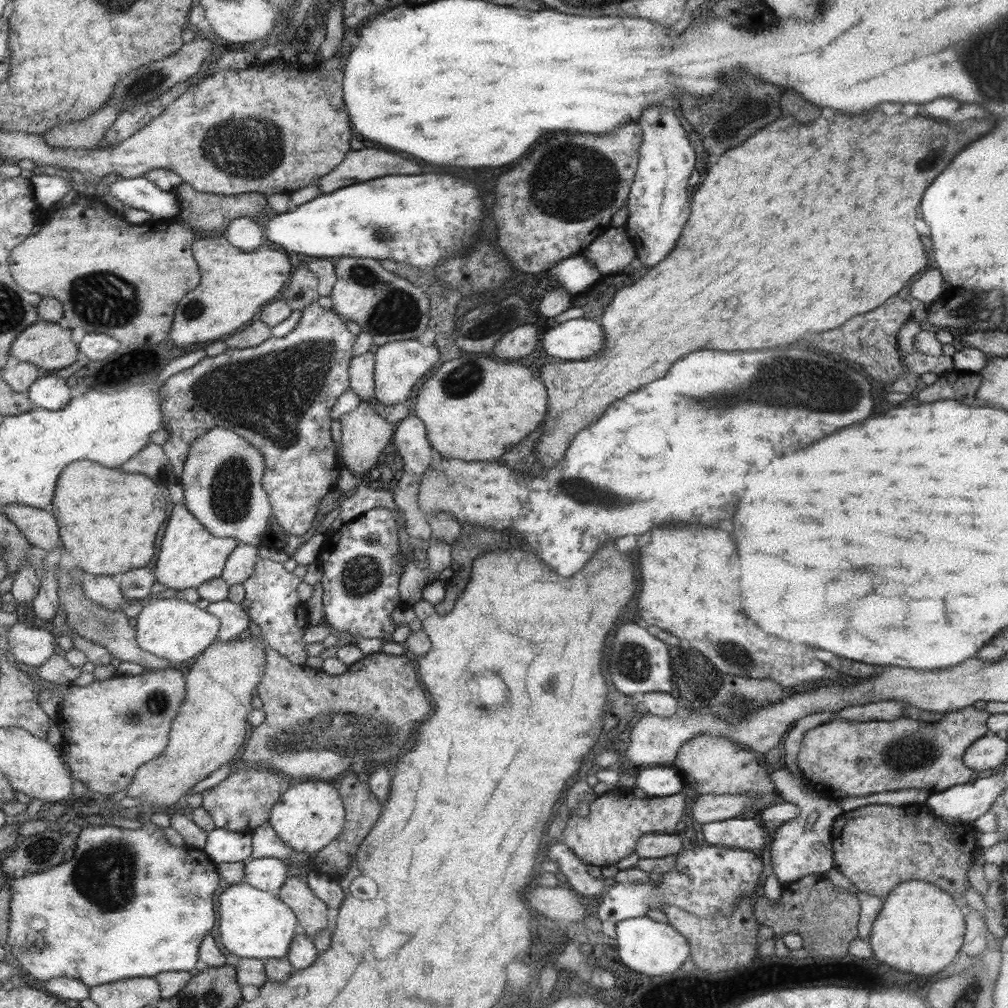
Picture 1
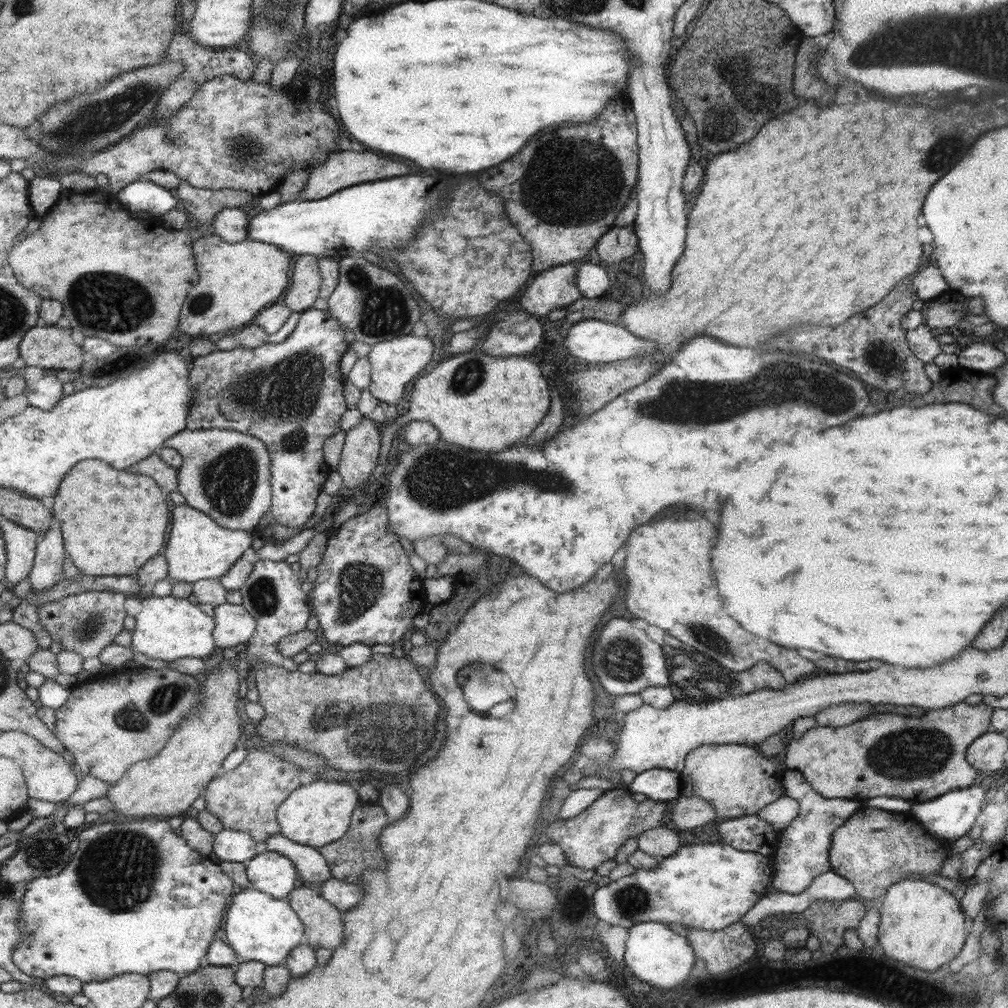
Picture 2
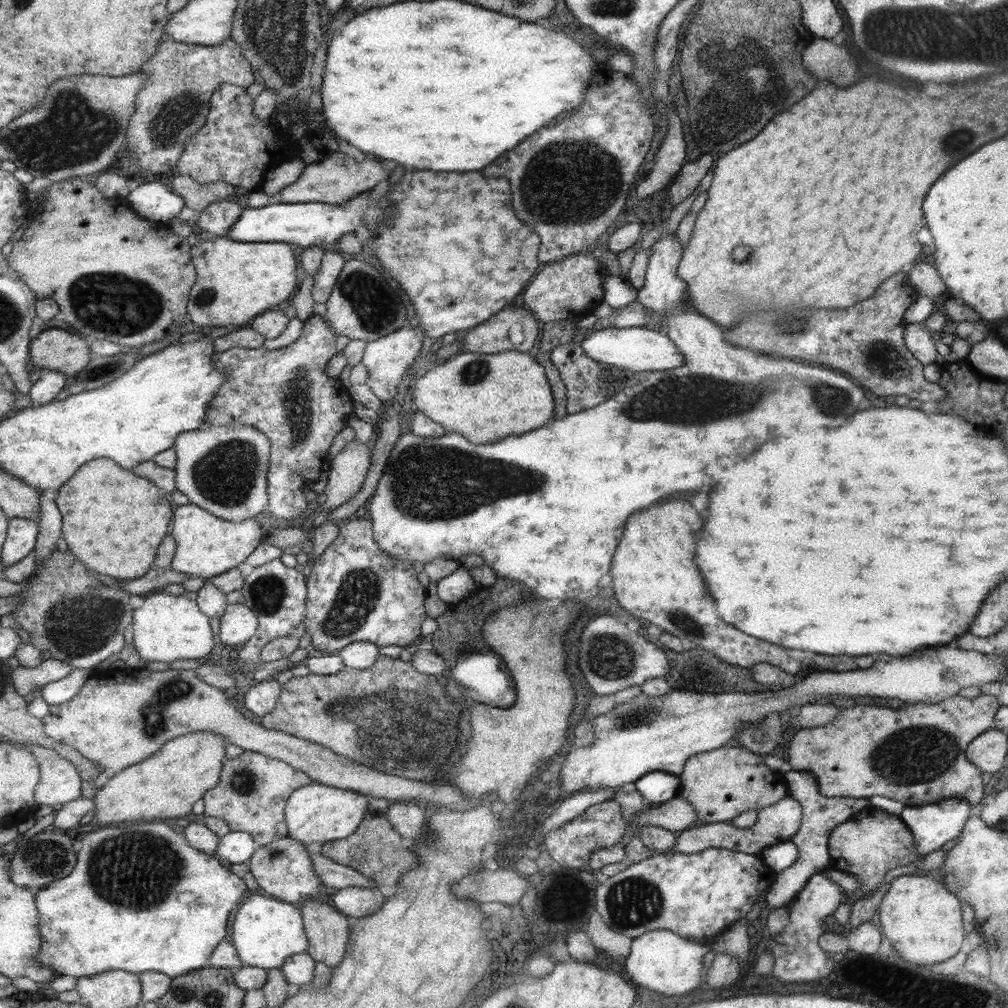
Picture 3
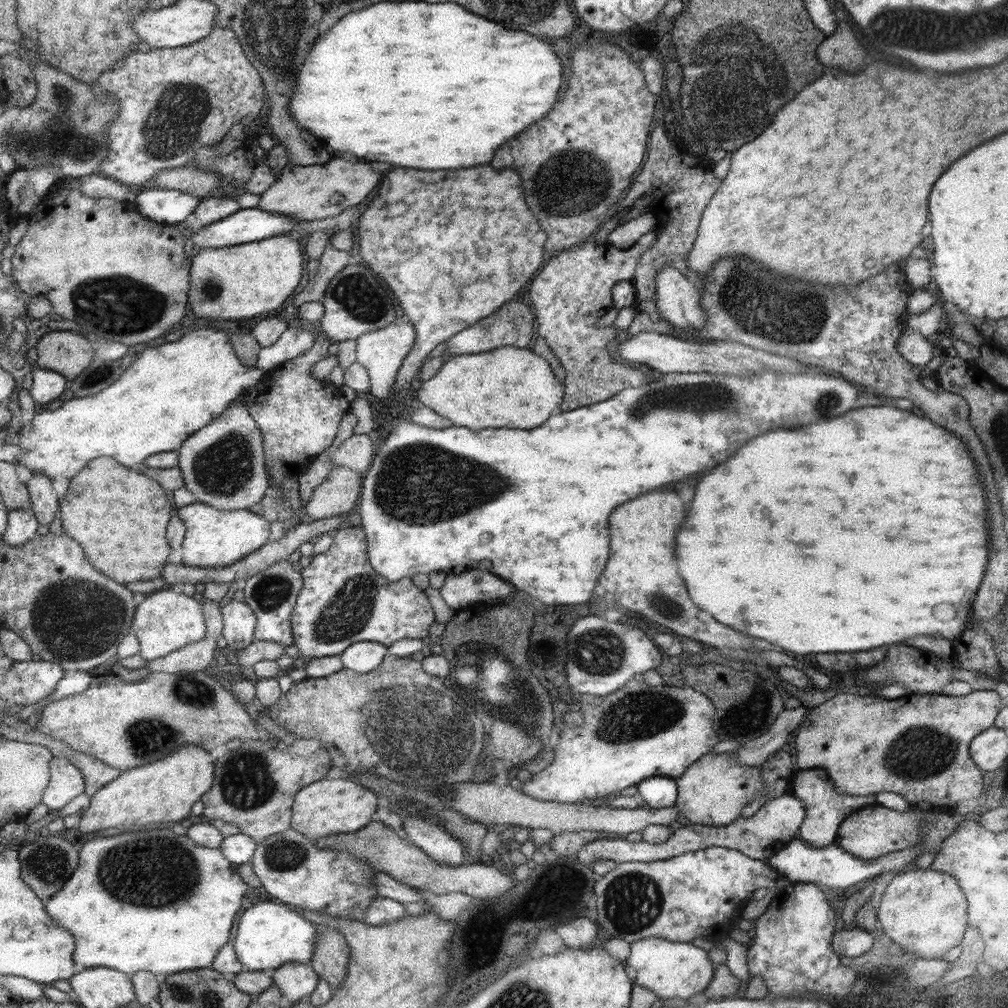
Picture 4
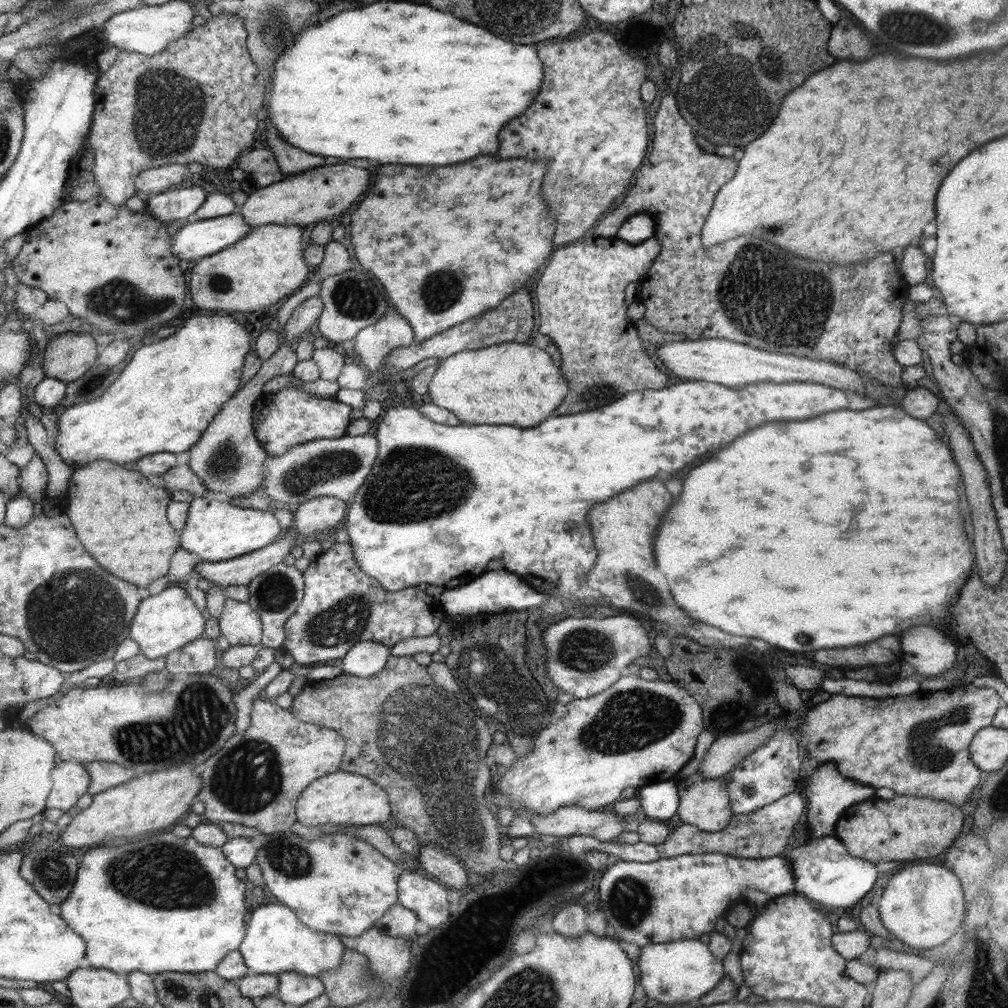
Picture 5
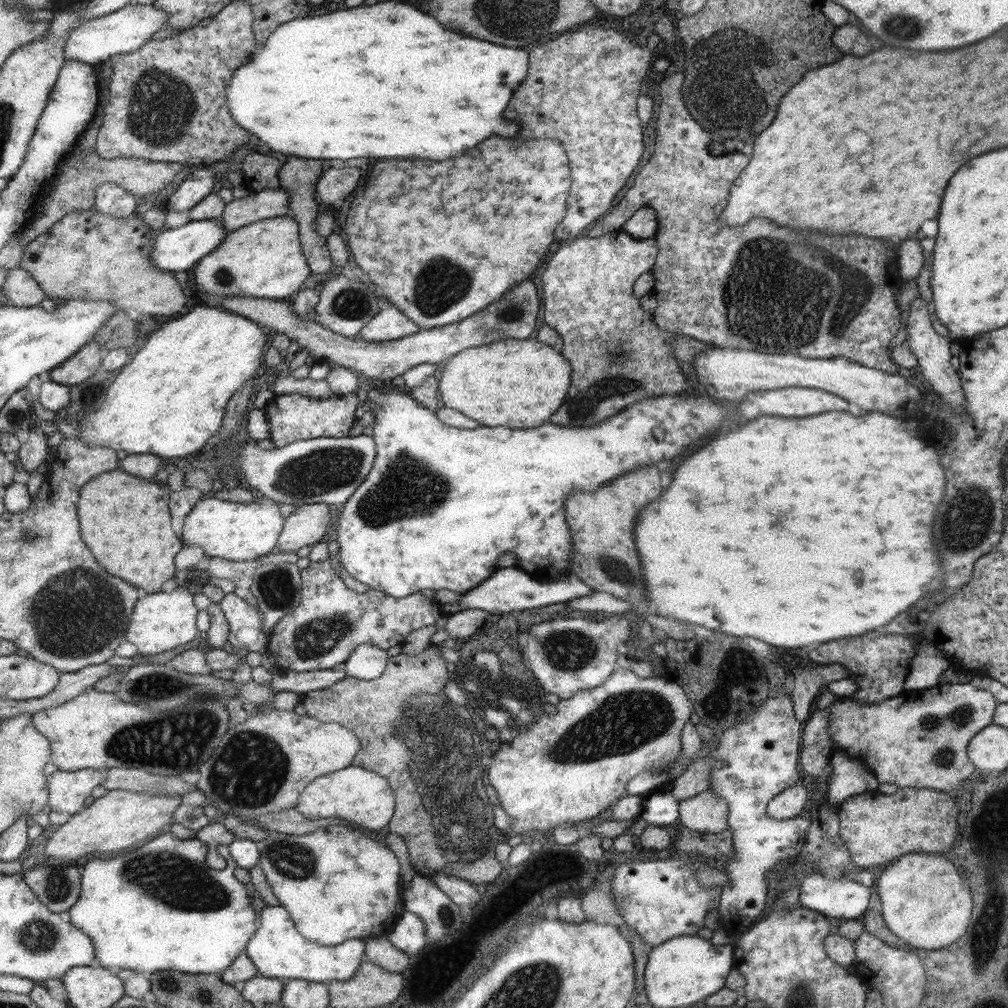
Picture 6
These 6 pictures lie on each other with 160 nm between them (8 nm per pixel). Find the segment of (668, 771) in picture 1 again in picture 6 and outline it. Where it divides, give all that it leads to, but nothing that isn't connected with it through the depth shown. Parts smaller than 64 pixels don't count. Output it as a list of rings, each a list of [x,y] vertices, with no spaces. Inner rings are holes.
[[[667,786],[653,789],[643,797],[639,817],[647,824],[658,827],[673,824],[678,818],[678,800]]]

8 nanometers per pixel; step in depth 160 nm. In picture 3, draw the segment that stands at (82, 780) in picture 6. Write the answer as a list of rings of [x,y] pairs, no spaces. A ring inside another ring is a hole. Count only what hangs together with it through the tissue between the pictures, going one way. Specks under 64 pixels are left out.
[[[21,744],[27,745],[28,749],[34,754],[37,762],[40,764],[41,780],[36,788],[36,801],[38,805],[46,804],[55,806],[55,804],[67,804],[72,800],[82,796],[82,776],[76,765],[70,760],[62,757],[56,750],[44,747],[40,744]]]

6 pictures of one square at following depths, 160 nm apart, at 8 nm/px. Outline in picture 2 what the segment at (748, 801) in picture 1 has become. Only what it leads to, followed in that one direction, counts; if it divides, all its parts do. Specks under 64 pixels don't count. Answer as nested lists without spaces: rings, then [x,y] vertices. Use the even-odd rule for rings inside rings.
[[[679,796],[669,811],[669,820],[677,829],[697,828],[713,822],[715,817],[712,804],[699,797]]]

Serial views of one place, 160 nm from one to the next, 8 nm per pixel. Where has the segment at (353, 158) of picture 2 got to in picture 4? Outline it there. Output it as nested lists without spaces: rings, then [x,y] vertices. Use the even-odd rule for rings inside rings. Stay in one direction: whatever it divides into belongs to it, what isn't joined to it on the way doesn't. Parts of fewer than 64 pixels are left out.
[[[333,158],[325,165],[291,166],[286,163],[279,172],[278,179],[260,194],[257,208],[281,213],[297,222],[335,216],[345,208],[366,200],[365,194],[373,190],[381,178],[367,164],[363,164],[363,176],[357,174],[361,174],[361,164],[353,164],[339,158]]]

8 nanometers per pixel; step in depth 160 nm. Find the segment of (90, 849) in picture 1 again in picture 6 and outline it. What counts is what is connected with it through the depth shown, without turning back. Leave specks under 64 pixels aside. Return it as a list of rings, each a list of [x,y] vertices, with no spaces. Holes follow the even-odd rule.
[[[170,832],[159,834],[155,838],[136,845],[133,852],[127,852],[119,858],[111,858],[111,860],[99,860],[98,857],[89,858],[83,868],[82,873],[82,891],[79,900],[71,907],[67,918],[76,925],[77,928],[88,933],[92,937],[93,944],[96,948],[96,958],[100,962],[100,966],[118,971],[121,969],[134,970],[144,974],[151,974],[161,970],[176,970],[183,974],[219,974],[224,971],[236,959],[236,956],[243,952],[248,940],[252,938],[255,928],[255,910],[249,906],[249,898],[247,898],[247,890],[233,878],[233,870],[235,870],[236,861],[229,856],[227,845],[216,845],[219,856],[225,860],[225,868],[223,870],[211,870],[205,863],[205,854],[207,854],[206,844],[200,840],[193,839],[177,839]]]

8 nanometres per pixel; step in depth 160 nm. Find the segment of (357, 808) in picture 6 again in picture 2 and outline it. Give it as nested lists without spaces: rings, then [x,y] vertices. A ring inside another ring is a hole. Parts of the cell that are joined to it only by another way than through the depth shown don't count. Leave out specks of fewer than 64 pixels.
[[[323,778],[314,779],[309,784],[301,785],[276,808],[276,821],[280,833],[297,844],[309,845],[318,849],[325,845],[335,844],[348,830],[352,810],[359,798],[356,790],[343,782],[329,782]]]

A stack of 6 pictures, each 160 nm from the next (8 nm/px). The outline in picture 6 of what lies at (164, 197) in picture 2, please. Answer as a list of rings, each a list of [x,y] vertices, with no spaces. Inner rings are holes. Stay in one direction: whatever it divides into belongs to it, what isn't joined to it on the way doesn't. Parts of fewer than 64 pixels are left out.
[[[207,166],[191,168],[189,176],[166,197],[166,210],[185,212],[196,206],[200,200],[210,194],[215,174],[217,172]]]

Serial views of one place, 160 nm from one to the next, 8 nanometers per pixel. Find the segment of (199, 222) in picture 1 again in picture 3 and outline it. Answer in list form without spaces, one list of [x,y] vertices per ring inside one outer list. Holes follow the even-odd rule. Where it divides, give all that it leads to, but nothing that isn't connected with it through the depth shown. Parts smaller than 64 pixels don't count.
[[[170,174],[169,186],[185,201],[185,206],[199,214],[212,202],[227,200],[236,187],[223,181],[199,184],[189,176]]]

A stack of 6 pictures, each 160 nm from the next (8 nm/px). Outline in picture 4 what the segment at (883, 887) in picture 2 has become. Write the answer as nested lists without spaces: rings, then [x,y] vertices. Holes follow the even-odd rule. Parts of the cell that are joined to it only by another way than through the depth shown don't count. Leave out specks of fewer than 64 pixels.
[[[872,804],[850,814],[840,824],[834,842],[845,852],[861,860],[879,859],[889,853],[917,847],[922,853],[936,851],[941,841],[956,828],[959,818],[949,813],[927,812],[910,806],[905,812],[895,812]]]

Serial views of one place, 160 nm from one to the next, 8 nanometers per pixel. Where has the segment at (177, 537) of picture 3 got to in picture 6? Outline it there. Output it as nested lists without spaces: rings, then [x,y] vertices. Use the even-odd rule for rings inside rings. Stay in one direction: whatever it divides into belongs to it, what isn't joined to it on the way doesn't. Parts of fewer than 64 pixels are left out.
[[[259,496],[247,502],[225,502],[215,497],[199,499],[184,518],[182,538],[185,546],[200,546],[204,556],[246,563],[259,558],[259,555],[275,552],[276,543],[284,526],[284,518],[281,517],[277,505],[278,503]]]

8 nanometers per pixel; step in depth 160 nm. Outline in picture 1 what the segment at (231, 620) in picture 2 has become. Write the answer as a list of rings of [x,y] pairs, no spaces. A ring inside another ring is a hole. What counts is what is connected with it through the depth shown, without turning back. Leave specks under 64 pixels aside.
[[[226,599],[209,602],[205,611],[220,621],[220,631],[216,635],[216,642],[235,640],[235,637],[249,626],[248,615],[239,603],[231,603]]]

